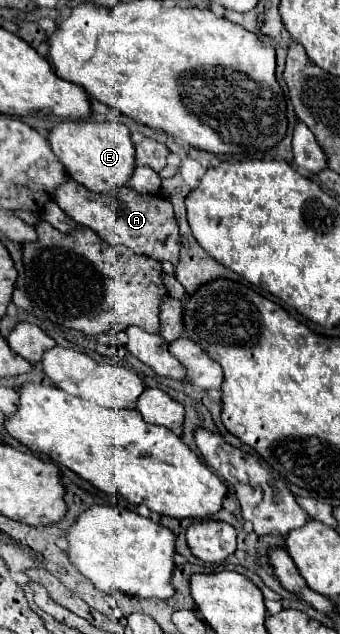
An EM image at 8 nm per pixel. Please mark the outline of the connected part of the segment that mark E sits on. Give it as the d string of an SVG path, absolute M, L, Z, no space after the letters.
M64 120L50 128L48 144L68 176L92 192L108 192L124 186L134 170L134 144L130 140L130 130L120 122Z

